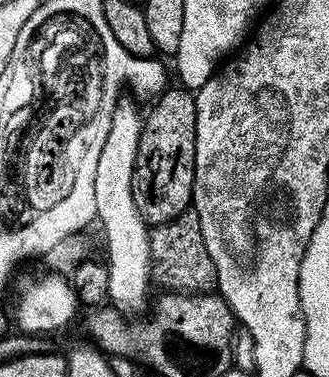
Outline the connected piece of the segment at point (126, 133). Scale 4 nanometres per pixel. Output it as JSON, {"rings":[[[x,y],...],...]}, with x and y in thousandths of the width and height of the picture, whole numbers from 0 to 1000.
{"rings":[[[365,271],[343,300],[331,363],[319,363],[319,395],[295,416],[298,589],[313,589],[313,623],[325,631],[319,695],[331,724],[325,793],[353,825],[422,830],[450,812],[447,769],[465,761],[459,735],[459,674],[453,671],[453,594],[435,584],[404,533],[404,459],[416,427],[416,395],[435,350],[438,308],[398,273]]]}

